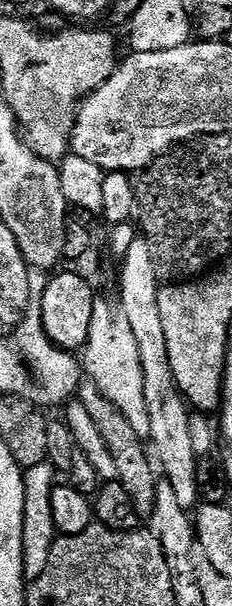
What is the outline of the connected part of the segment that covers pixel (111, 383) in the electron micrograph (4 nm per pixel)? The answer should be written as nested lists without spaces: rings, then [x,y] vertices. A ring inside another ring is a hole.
[[[96,300],[93,304],[87,342],[81,350],[83,366],[87,369],[89,381],[97,384],[97,388],[101,388],[101,392],[113,400],[115,407],[132,422],[136,430],[146,432],[149,428],[149,412],[145,408],[145,380],[137,353],[137,340],[133,340],[133,332],[120,311],[112,306],[103,300]]]

